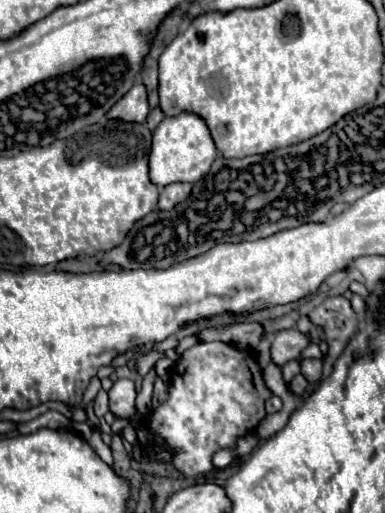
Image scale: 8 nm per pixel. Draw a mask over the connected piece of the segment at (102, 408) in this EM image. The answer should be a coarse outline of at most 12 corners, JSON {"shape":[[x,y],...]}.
{"shape":[[102,391],[94,399],[94,413],[104,417],[108,407],[108,393]]}

